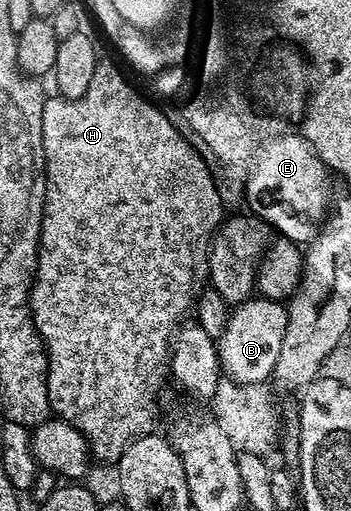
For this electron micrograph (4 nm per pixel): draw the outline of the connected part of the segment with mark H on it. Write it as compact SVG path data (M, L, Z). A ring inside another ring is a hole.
M98 57L94 64L94 75L91 76L87 90L78 99L71 99L62 96L46 97L43 104L43 148L45 149L45 219L41 225L41 248L37 251L37 277L33 280L33 289L29 292L29 311L33 314L33 323L41 337L45 340L45 351L49 357L49 367L47 368L47 396L49 397L50 411L64 422L69 422L79 432L85 434L85 439L89 441L89 453L94 459L101 462L116 464L127 452L127 448L145 434L152 434L157 427L157 393L161 390L161 377L166 377L167 371L171 366L171 339L175 331L190 317L191 311L196 307L197 300L201 296L202 290L206 289L209 277L209 250L212 246L215 235L223 225L223 203L217 185L213 179L213 173L209 171L209 164L205 161L202 151L198 149L192 141L189 142L177 131L177 126L156 106L153 102L148 102L127 79L121 75L121 70L109 58Z

